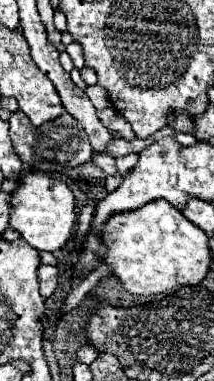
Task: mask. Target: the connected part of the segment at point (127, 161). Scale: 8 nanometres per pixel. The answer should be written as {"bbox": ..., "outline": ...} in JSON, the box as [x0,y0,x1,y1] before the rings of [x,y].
{"bbox":[116,154,139,175],"outline":[[[131,154],[131,155],[119,157],[116,159],[117,169],[122,175],[125,175],[135,167],[138,160],[139,160],[139,155],[137,154]]]}

